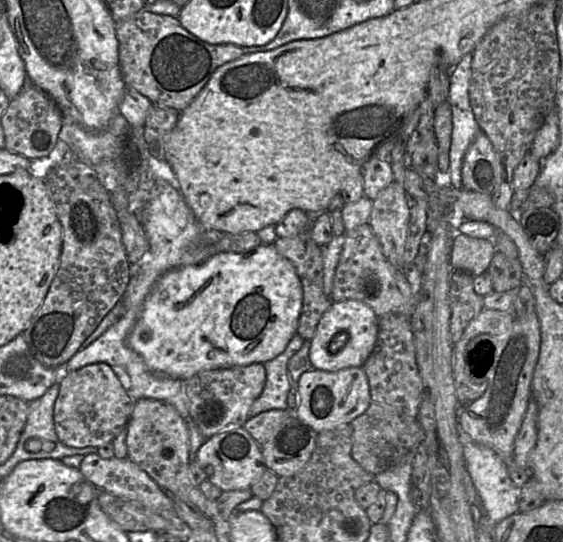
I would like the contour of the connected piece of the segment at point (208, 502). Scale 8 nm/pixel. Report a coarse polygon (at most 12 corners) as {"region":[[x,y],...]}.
{"region":[[134,402],[128,458],[166,493],[227,524],[192,484],[189,430],[171,404]]}

